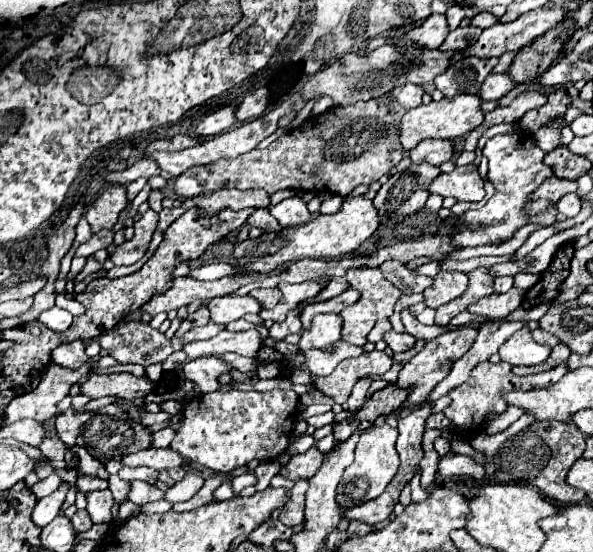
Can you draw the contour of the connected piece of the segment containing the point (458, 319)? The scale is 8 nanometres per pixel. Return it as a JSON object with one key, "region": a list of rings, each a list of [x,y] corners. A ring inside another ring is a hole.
{"region":[[[465,310],[464,312],[461,312],[457,316],[455,316],[450,321],[450,325],[452,324],[453,326],[464,326],[465,324],[470,322],[484,323],[484,317],[471,314],[470,312]]]}

